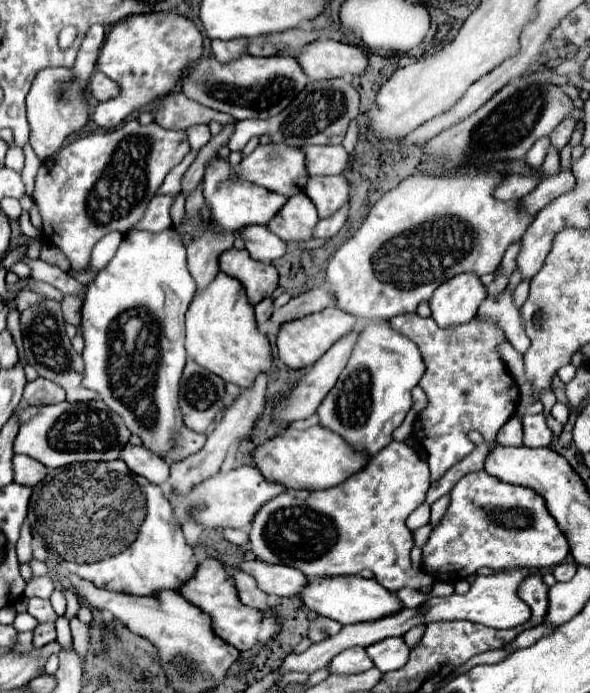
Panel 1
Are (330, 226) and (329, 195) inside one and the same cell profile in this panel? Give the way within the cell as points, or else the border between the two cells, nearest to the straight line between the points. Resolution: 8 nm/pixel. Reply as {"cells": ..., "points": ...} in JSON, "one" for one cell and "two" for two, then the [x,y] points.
{"cells":"two","points":[[319,219],[331,217],[334,213],[336,213],[336,211],[339,211],[340,209],[342,209],[342,207],[345,207],[347,204],[349,204]]}

